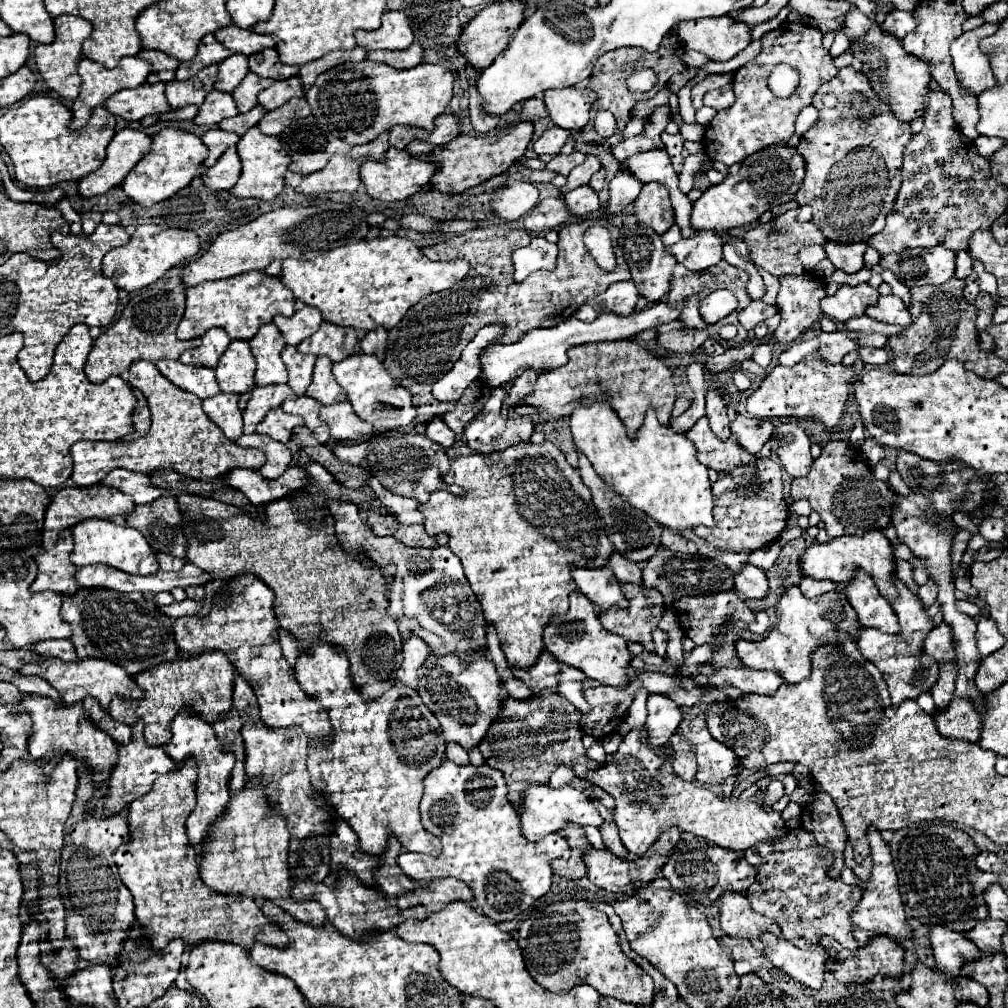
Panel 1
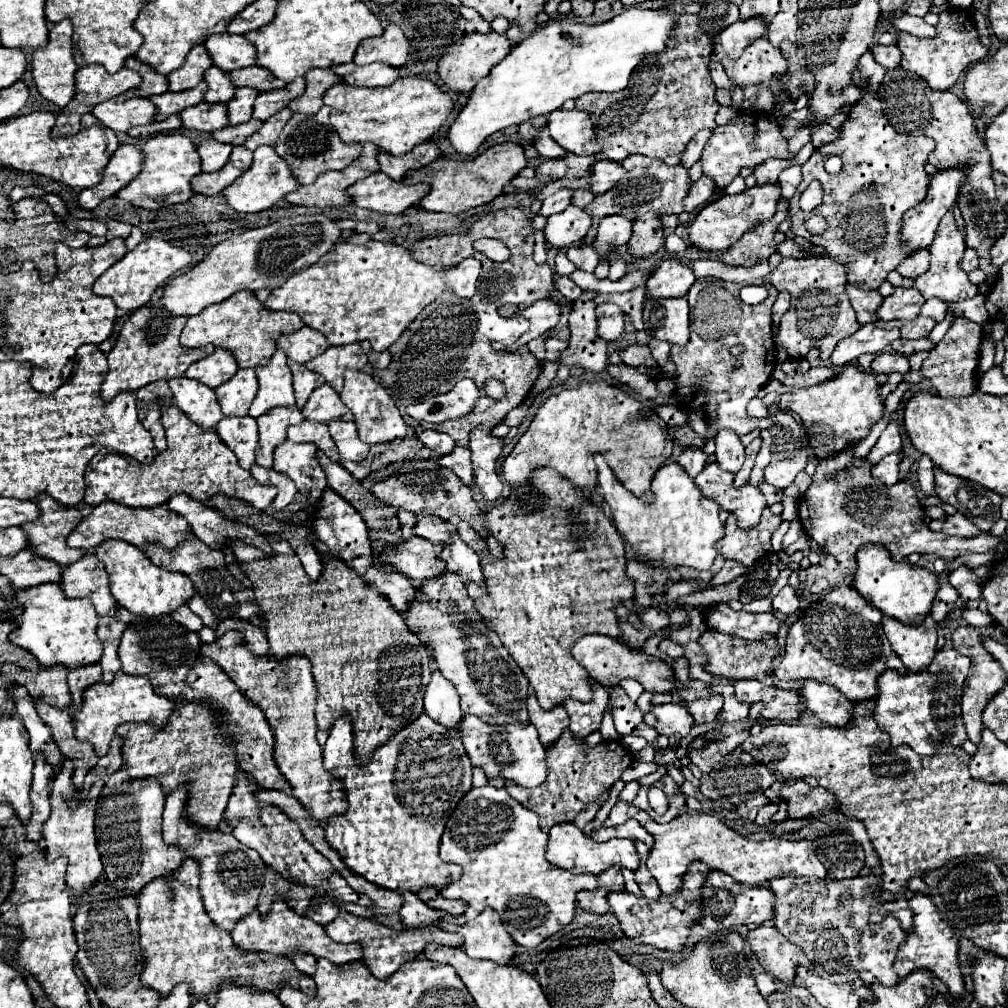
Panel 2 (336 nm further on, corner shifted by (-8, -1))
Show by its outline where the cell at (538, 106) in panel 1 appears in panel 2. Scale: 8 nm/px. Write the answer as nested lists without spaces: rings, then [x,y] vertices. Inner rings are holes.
[[[545,127],[539,129],[539,133],[537,133],[535,149],[539,151],[541,157],[547,157],[547,159],[553,159],[553,157],[565,157],[565,153],[567,153],[563,147],[559,147],[559,145],[551,139],[551,135],[549,135],[549,131],[547,131]]]

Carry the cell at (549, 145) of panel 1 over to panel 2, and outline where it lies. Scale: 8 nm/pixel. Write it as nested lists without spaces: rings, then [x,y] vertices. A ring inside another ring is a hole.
[[[543,159],[541,165],[537,167],[537,177],[555,177],[555,179],[561,179],[567,171],[567,163],[565,159]]]

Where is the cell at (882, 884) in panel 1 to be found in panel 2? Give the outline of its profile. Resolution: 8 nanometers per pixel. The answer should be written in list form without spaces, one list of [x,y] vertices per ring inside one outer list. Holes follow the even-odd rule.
[[[915,893],[909,899],[909,909],[913,913],[913,929],[907,933],[905,941],[899,945],[899,951],[897,951],[897,957],[893,963],[895,973],[903,979],[905,975],[909,975],[915,969],[929,969],[939,979],[943,979],[943,983],[949,987],[953,997],[961,997],[963,995],[963,975],[959,971],[959,961],[957,961],[959,943],[957,943],[953,929],[947,923],[943,923],[933,901],[923,893]]]

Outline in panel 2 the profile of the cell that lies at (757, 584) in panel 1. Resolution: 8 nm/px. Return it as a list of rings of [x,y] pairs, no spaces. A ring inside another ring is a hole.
[[[785,585],[775,597],[773,597],[773,609],[785,615],[791,615],[799,609],[799,597],[791,585]]]

